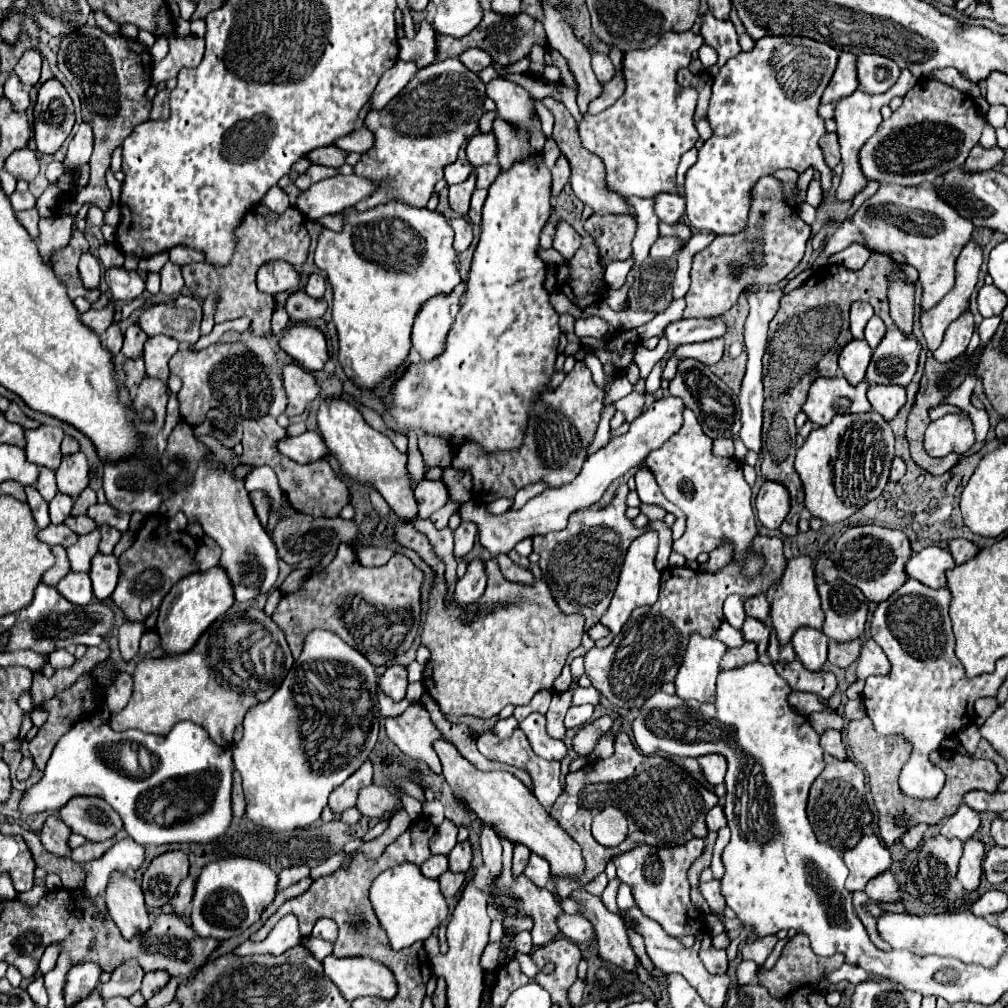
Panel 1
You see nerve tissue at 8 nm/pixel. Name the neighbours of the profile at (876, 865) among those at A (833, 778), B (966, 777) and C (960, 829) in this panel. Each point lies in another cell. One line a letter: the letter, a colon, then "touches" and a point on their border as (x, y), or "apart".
A: touches (856, 842)
B: touches (882, 842)
C: apart

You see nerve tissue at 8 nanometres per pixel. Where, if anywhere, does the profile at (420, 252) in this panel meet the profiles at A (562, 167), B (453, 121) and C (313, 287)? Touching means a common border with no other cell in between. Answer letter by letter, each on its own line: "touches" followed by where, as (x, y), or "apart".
A: apart
B: touches (390, 201)
C: touches (325, 277)

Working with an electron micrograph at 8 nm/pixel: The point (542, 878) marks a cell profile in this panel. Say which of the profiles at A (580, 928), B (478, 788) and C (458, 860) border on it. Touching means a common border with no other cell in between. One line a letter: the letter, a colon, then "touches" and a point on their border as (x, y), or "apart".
A: apart
B: touches (546, 861)
C: apart

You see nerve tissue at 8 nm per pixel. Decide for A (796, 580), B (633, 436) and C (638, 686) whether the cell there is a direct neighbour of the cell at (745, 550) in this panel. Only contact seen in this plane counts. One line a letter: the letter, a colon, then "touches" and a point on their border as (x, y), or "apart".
A: apart
B: touches (669, 437)
C: touches (756, 551)

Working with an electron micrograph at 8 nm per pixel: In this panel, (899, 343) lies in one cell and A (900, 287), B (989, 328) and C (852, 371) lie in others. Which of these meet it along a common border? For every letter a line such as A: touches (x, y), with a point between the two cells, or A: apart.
A: touches (901, 331)
B: apart
C: touches (868, 365)

